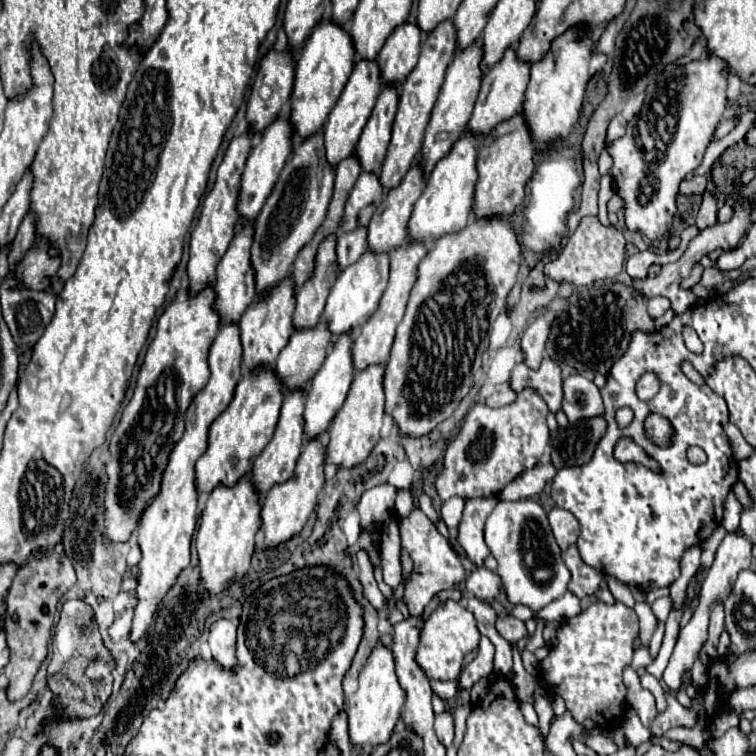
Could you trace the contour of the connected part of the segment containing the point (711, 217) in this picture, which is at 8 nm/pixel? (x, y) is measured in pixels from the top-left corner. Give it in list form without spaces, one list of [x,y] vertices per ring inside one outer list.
[[[711,193],[703,195],[703,203],[701,209],[697,213],[697,229],[707,229],[709,225],[713,225],[717,219],[717,205],[715,205],[715,197]]]

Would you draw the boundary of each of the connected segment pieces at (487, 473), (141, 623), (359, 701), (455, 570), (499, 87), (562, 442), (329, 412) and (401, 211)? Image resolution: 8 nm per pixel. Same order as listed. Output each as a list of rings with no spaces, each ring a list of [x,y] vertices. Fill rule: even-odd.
[[[525,387],[517,393],[513,403],[499,409],[491,409],[481,403],[473,405],[465,415],[457,435],[447,441],[443,467],[435,479],[441,501],[451,499],[453,495],[463,499],[497,495],[517,475],[535,467],[549,445],[547,413],[549,409],[545,401],[533,387]]]
[[[221,325],[215,341],[209,349],[209,369],[211,377],[207,385],[193,397],[187,413],[185,413],[185,433],[173,447],[169,455],[169,463],[163,473],[161,491],[157,497],[153,497],[151,505],[147,505],[145,513],[141,515],[139,527],[137,527],[137,541],[141,545],[143,559],[139,563],[141,575],[139,575],[139,587],[137,587],[137,607],[135,617],[131,625],[131,639],[137,641],[147,631],[151,617],[163,599],[163,595],[169,591],[169,587],[175,583],[177,575],[189,565],[189,549],[191,539],[197,525],[197,483],[195,483],[195,463],[197,459],[207,451],[207,439],[209,439],[209,427],[217,419],[217,415],[231,403],[233,389],[237,381],[241,379],[241,337],[239,337],[239,325]]]
[[[379,643],[371,651],[371,655],[367,657],[367,661],[359,673],[359,689],[345,701],[345,711],[349,715],[351,743],[361,745],[361,747],[365,747],[365,745],[375,747],[379,743],[389,741],[403,705],[405,705],[405,689],[401,689],[401,685],[397,681],[393,649],[391,649],[391,645]]]
[[[413,507],[407,517],[399,517],[399,533],[401,533],[401,551],[407,551],[413,561],[413,571],[405,581],[403,601],[409,607],[409,613],[419,615],[423,613],[425,605],[437,591],[451,589],[457,583],[461,583],[465,579],[465,569],[461,565],[457,551],[451,549],[449,541],[435,529],[435,525],[419,507]]]
[[[511,45],[505,51],[505,55],[501,57],[501,61],[497,61],[497,65],[493,65],[489,69],[489,73],[485,73],[483,83],[481,83],[481,91],[479,91],[479,97],[477,97],[477,103],[475,103],[475,111],[473,111],[473,117],[469,121],[469,127],[473,131],[477,131],[479,135],[485,135],[497,123],[515,115],[517,109],[521,109],[523,99],[525,99],[529,73],[531,73],[531,65],[521,65],[521,61],[517,61],[517,49]]]
[[[603,417],[583,419],[579,423],[569,423],[569,427],[561,427],[557,441],[553,441],[553,453],[551,461],[557,469],[573,467],[573,465],[585,465],[597,441],[603,437],[607,429],[607,423]]]
[[[345,333],[345,337],[337,337],[337,341],[333,341],[323,365],[319,367],[319,371],[315,373],[315,377],[309,383],[305,415],[303,415],[307,437],[317,437],[317,435],[327,431],[327,427],[331,425],[331,419],[335,417],[337,409],[343,405],[343,401],[347,397],[353,375],[355,375],[355,369],[353,369],[353,333]],[[311,387],[313,387],[313,393],[311,393]]]
[[[415,161],[411,165],[411,169],[407,171],[407,175],[403,177],[403,181],[393,187],[381,201],[381,205],[377,207],[371,223],[367,225],[367,241],[369,241],[369,249],[375,253],[381,251],[389,251],[397,245],[403,245],[407,241],[407,225],[409,225],[409,217],[413,213],[413,205],[417,203],[417,197],[423,193],[425,189],[425,171],[423,165],[419,161]]]

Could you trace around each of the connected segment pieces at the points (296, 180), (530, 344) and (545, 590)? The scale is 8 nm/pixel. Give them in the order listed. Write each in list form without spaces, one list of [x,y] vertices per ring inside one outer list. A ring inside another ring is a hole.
[[[313,133],[311,137],[299,141],[299,147],[293,149],[293,155],[285,163],[265,209],[257,215],[255,221],[255,239],[251,247],[251,261],[255,269],[257,293],[269,291],[277,285],[291,269],[301,247],[311,241],[319,225],[327,215],[327,207],[333,195],[335,169],[325,157],[323,133]]]
[[[549,311],[545,317],[537,317],[521,335],[519,347],[525,353],[525,365],[529,369],[537,369],[541,363],[543,347],[545,347],[549,327],[551,327],[551,321],[555,315],[559,315],[559,311]]]
[[[519,499],[519,501],[499,501],[485,523],[485,543],[491,549],[493,557],[497,559],[497,573],[503,581],[503,589],[507,593],[507,599],[513,605],[527,605],[533,611],[545,607],[553,599],[559,599],[567,591],[567,583],[571,579],[569,569],[565,567],[561,559],[561,551],[553,539],[547,515],[543,507],[533,499]],[[537,549],[543,549],[547,559],[553,565],[553,575],[545,583],[537,583],[531,575],[529,565],[525,563],[525,553],[537,553]]]

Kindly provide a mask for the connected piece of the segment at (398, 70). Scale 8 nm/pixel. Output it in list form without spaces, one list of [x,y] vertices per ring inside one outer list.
[[[401,23],[385,41],[379,53],[379,67],[383,73],[383,85],[403,83],[411,69],[417,65],[423,33],[417,23]]]

